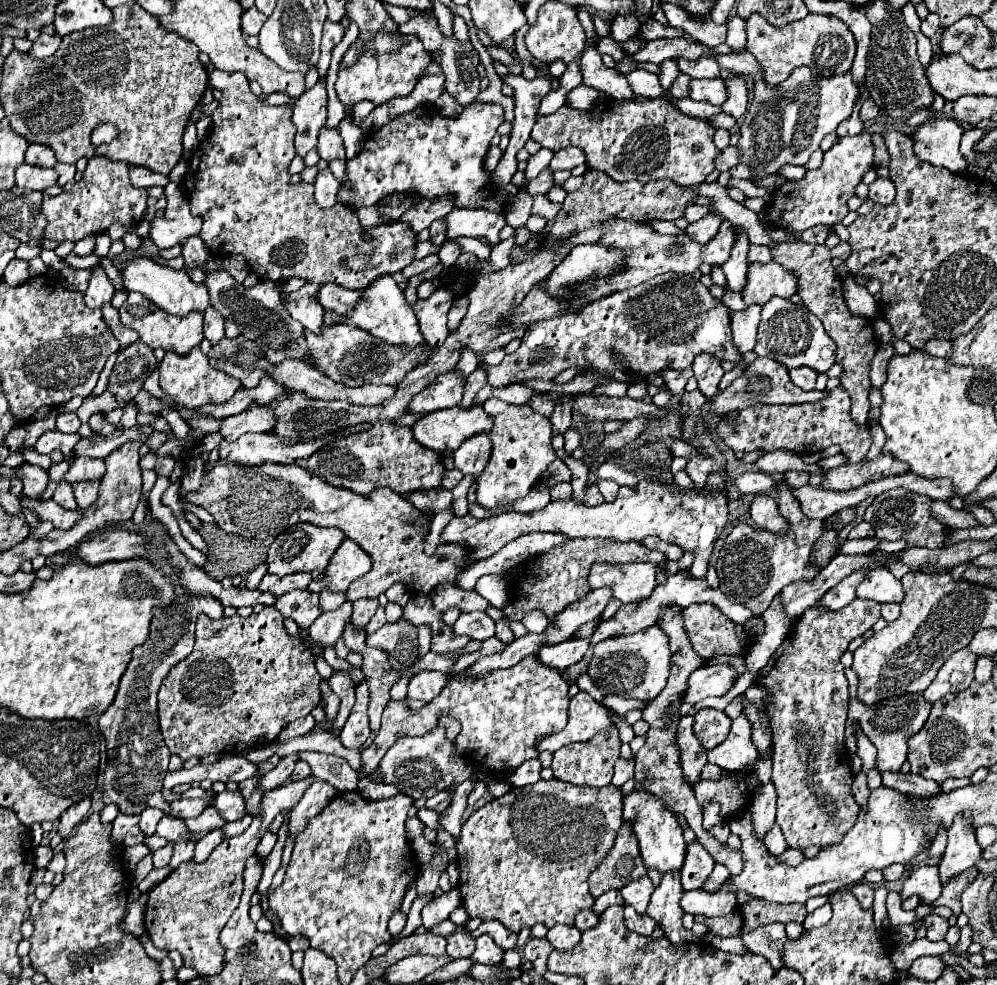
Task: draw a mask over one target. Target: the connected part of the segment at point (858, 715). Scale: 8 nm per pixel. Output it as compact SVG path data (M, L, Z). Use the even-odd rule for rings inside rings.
M904 694L904 696L896 696L896 698L888 698L882 700L878 704L872 706L864 706L856 696L850 702L850 710L848 714L860 722L862 732L868 736L868 740L876 746L878 754L876 754L876 768L878 772L898 772L900 766L906 760L906 742L910 736L914 736L924 722L928 720L930 714L930 704L924 704L922 694Z

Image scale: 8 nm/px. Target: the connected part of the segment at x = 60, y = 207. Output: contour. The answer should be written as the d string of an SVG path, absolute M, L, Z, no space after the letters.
M104 156L90 158L82 178L74 184L70 192L62 192L58 196L44 196L42 214L48 224L44 228L44 236L56 242L64 240L80 240L90 234L104 234L114 222L124 226L138 226L144 210L146 210L146 190L134 188L128 180L128 164L112 162Z

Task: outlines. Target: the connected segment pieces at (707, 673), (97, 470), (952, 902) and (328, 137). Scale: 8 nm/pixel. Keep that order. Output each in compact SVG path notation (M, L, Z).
M728 664L702 666L698 668L690 680L684 694L684 700L690 704L698 704L708 696L724 696L736 682L736 670Z
M78 456L78 458L70 464L70 470L66 472L64 480L66 480L66 482L80 482L80 480L94 482L94 480L100 480L100 478L104 476L104 472L106 472L104 460Z
M970 868L968 872L964 872L964 876L958 876L956 880L952 880L952 884L946 884L944 890L942 890L942 894L940 894L940 898L934 904L936 906L940 906L940 904L948 906L952 910L952 914L958 916L962 912L962 908L960 908L960 896L972 884L972 880L976 880L978 874L980 872L976 868Z
M322 128L322 130L320 130L316 150L318 150L318 156L320 156L322 160L326 160L326 162L332 162L332 160L336 160L336 158L346 160L344 144L342 144L342 138L340 138L340 134L338 134L336 128L332 128L332 130Z

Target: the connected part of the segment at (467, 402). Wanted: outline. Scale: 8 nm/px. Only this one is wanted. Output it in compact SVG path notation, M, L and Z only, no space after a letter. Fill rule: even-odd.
M476 368L476 370L466 378L464 398L462 398L462 402L460 402L460 406L462 406L462 408L472 406L474 396L478 394L478 390L480 390L482 386L486 386L486 380L488 380L488 374L486 374L486 370L484 370L484 368Z

